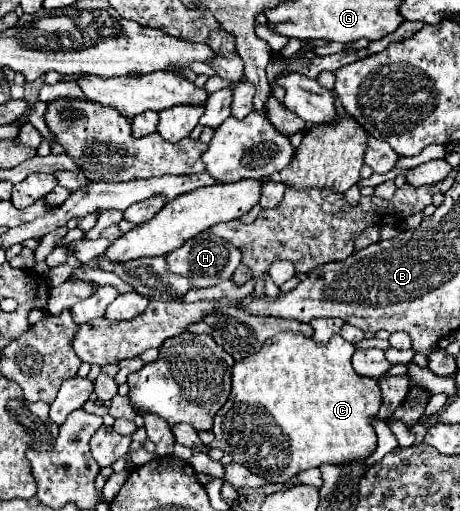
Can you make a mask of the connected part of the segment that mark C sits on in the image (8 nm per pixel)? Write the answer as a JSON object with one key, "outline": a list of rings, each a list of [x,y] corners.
{"outline":[[[281,332],[273,338],[269,338],[265,342],[265,346],[255,352],[255,354],[249,354],[241,360],[235,362],[233,366],[233,388],[231,388],[231,394],[229,394],[229,400],[223,404],[223,408],[215,414],[215,424],[213,424],[213,434],[215,434],[215,440],[211,444],[211,448],[221,448],[223,452],[231,454],[235,462],[247,466],[253,474],[259,474],[271,482],[287,482],[291,476],[295,476],[297,472],[301,470],[307,470],[307,468],[317,468],[321,464],[343,464],[343,462],[349,462],[349,460],[365,460],[367,456],[371,456],[375,452],[375,446],[377,446],[377,436],[373,432],[373,426],[369,422],[371,416],[375,416],[381,408],[381,394],[379,394],[379,382],[375,378],[365,378],[365,376],[359,376],[353,366],[351,366],[351,356],[353,356],[355,348],[351,342],[347,342],[345,338],[341,338],[339,334],[335,334],[327,344],[319,344],[303,334],[297,334],[297,332]]]}

